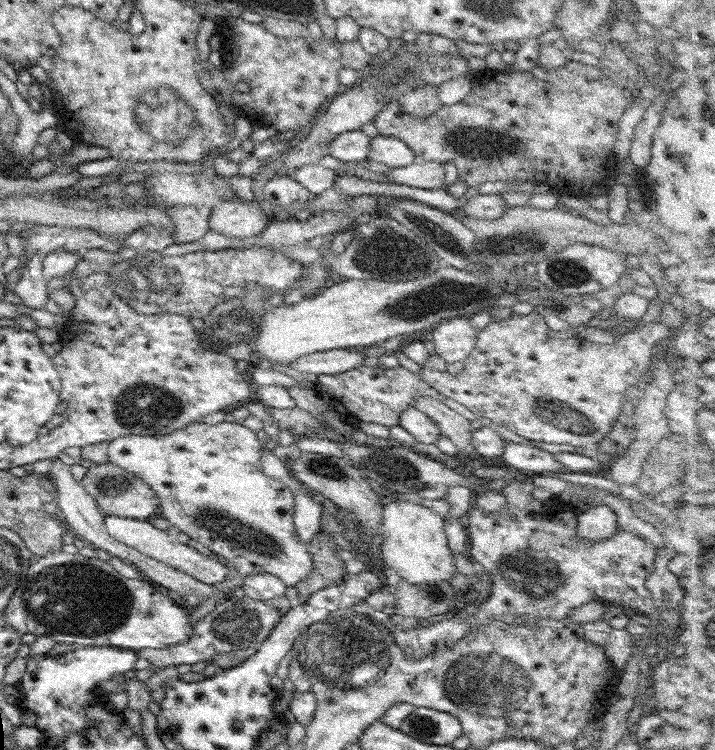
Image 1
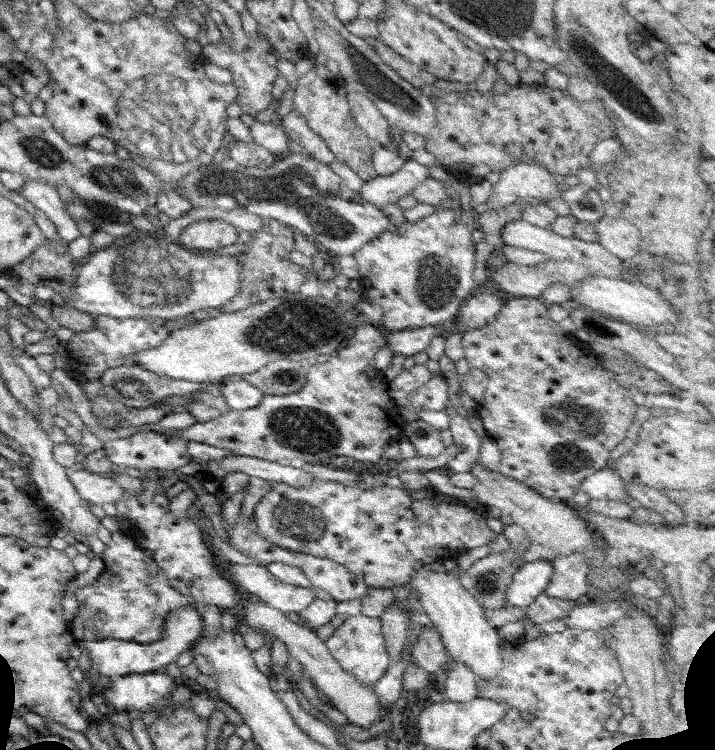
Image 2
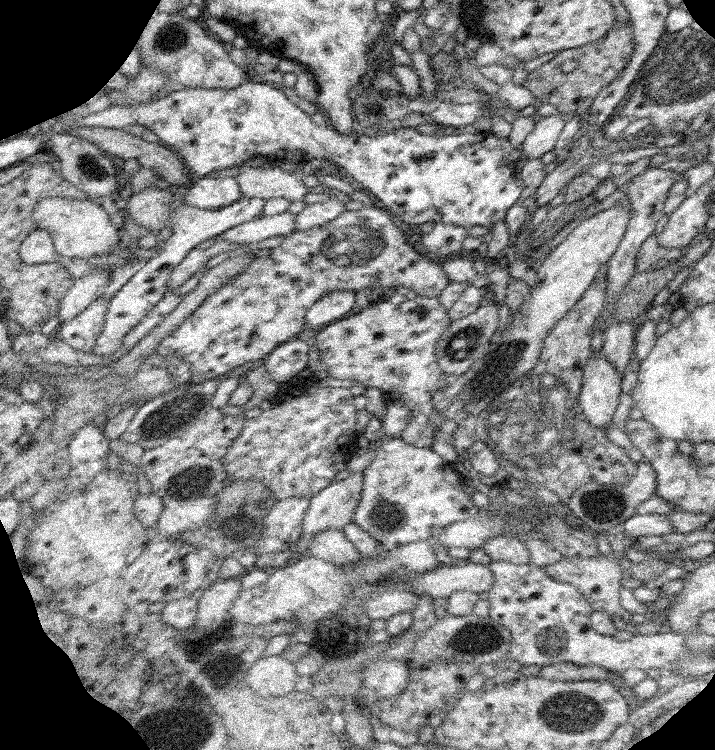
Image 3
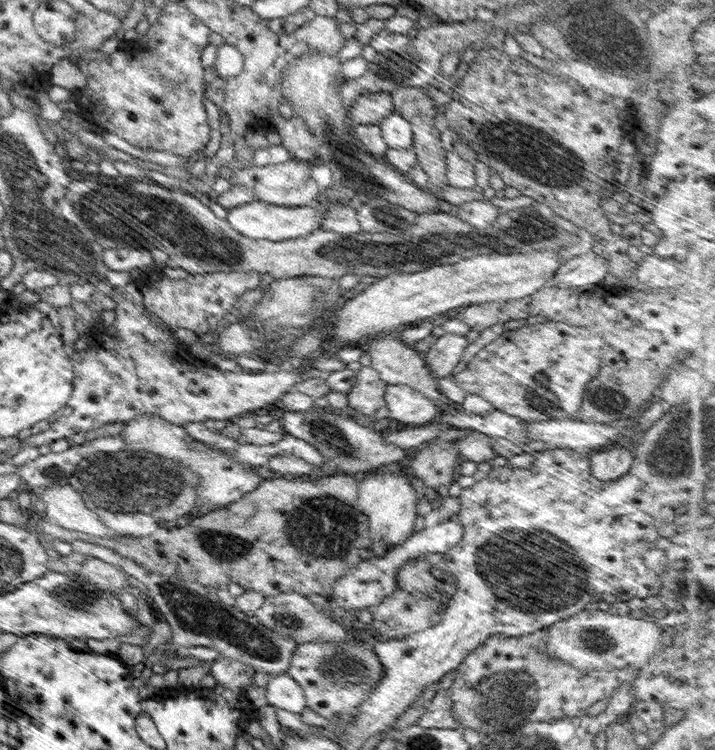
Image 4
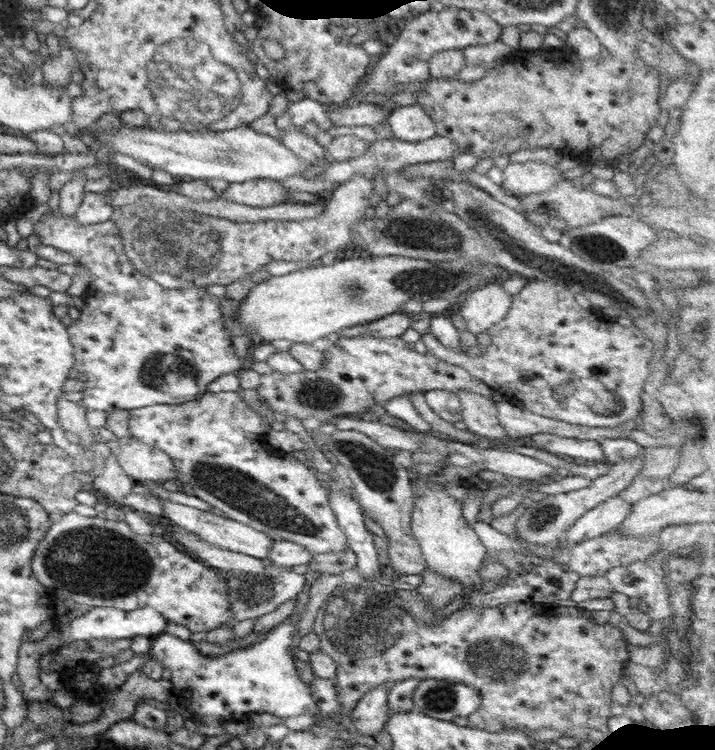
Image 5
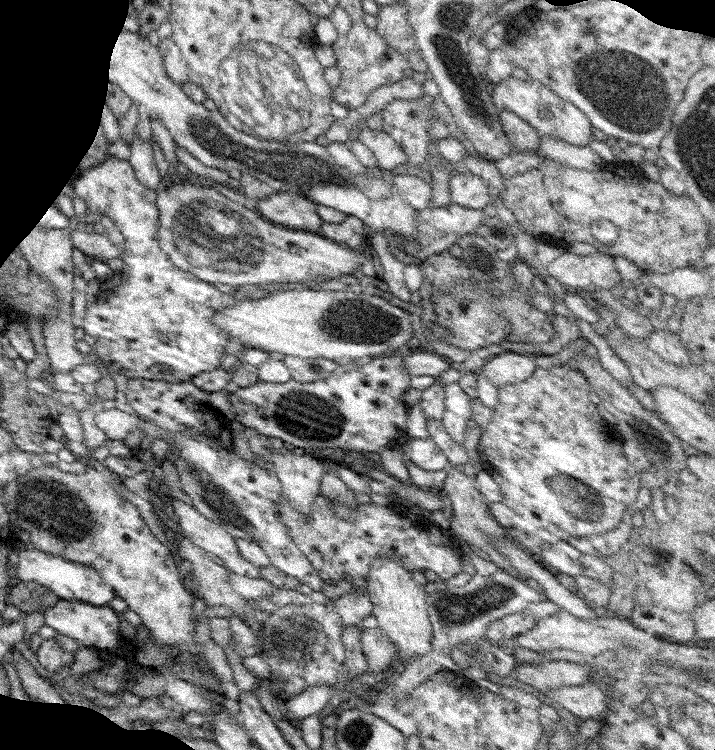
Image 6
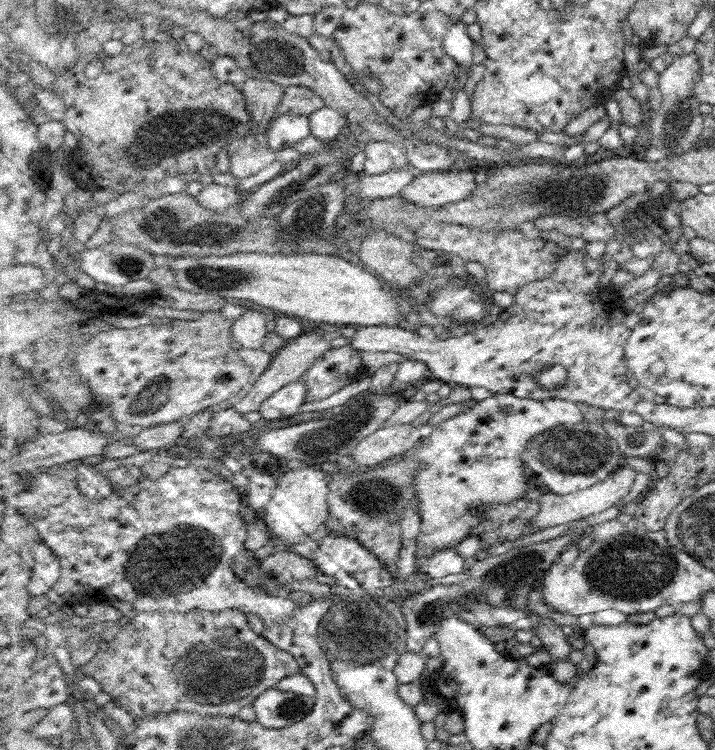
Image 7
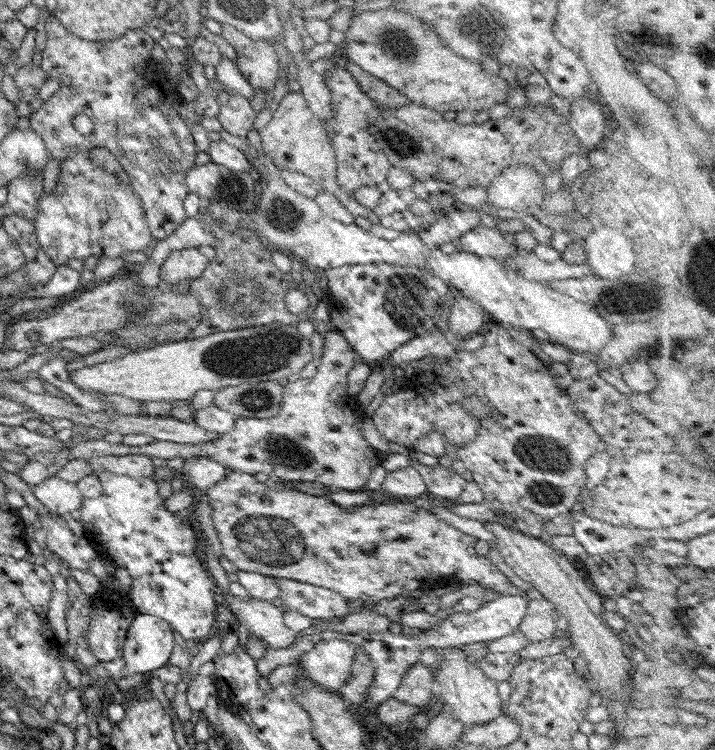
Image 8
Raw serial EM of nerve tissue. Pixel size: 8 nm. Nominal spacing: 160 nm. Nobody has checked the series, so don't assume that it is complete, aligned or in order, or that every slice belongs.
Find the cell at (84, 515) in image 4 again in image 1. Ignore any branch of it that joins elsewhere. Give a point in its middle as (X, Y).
(151, 542)

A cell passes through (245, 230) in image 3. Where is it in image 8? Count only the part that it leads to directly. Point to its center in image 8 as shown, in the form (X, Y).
(316, 603)

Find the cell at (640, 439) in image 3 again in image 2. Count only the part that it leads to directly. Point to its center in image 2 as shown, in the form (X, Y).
(156, 103)

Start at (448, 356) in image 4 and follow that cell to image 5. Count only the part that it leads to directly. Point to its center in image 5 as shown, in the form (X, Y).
(481, 309)

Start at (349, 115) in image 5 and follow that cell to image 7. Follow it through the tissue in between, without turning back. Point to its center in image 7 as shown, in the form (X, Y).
(327, 125)

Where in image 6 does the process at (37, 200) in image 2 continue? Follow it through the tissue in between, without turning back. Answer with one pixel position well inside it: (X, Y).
(141, 159)

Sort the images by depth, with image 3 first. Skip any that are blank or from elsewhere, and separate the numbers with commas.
3, 8, 2, 6, 5, 1, 7, 4

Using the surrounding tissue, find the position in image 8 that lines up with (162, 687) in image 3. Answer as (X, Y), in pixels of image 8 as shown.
(699, 327)

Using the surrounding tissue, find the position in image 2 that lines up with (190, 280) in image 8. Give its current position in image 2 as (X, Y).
(208, 254)

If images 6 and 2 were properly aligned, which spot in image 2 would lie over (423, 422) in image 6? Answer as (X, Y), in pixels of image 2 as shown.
(410, 404)

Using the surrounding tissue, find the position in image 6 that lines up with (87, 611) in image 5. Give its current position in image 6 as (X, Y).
(27, 554)

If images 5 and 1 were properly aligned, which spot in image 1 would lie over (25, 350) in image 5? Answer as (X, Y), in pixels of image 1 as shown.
(3, 388)

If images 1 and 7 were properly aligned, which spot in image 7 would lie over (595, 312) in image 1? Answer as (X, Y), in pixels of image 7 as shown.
(98, 301)

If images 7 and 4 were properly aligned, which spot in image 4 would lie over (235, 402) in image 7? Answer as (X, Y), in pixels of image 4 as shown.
(461, 406)

